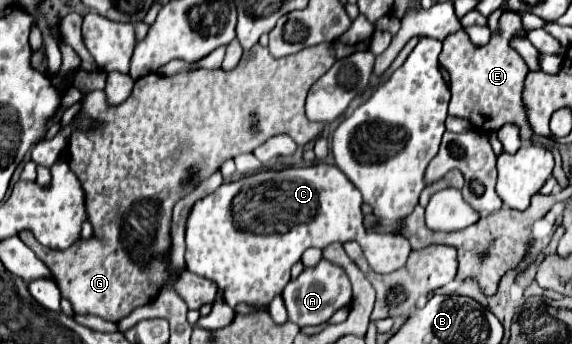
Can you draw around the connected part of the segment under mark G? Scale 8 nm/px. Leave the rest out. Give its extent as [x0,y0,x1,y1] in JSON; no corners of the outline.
[19,39,337,323]

